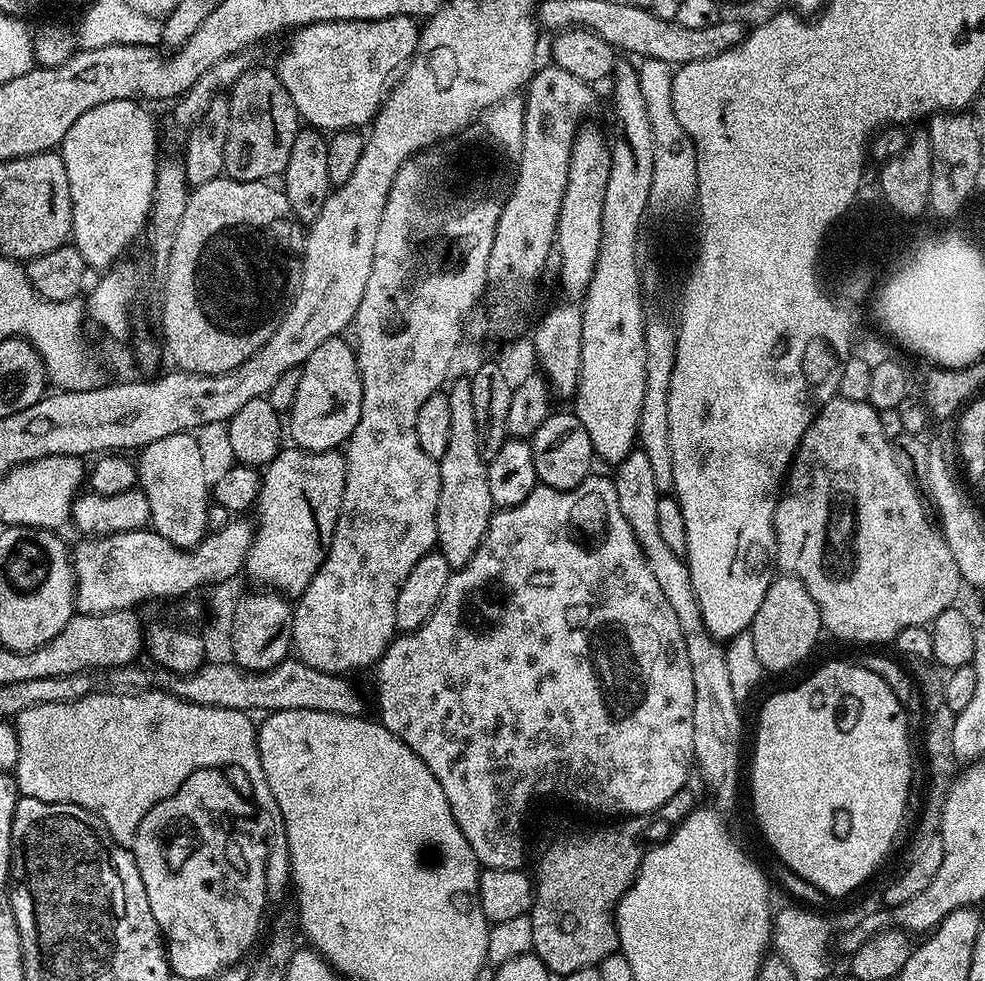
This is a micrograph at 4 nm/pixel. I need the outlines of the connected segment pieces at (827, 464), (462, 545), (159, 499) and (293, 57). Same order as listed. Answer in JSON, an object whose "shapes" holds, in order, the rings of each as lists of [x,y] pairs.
{"shapes":[[[[833,398],[821,408],[820,413],[812,420],[812,425],[801,438],[800,445],[792,458],[791,465],[786,473],[786,483],[782,488],[783,495],[776,501],[774,514],[774,530],[776,531],[775,563],[781,573],[798,578],[806,590],[810,590],[810,598],[820,611],[820,623],[828,628],[840,640],[853,640],[856,644],[884,644],[895,641],[896,636],[906,626],[928,626],[942,610],[953,607],[957,603],[956,595],[962,589],[962,577],[958,566],[954,566],[954,557],[950,555],[950,546],[946,546],[944,537],[940,535],[937,525],[928,521],[924,513],[924,504],[921,493],[898,470],[898,462],[894,462],[892,441],[882,434],[880,413],[867,400],[850,401],[843,398]]],[[[471,379],[451,381],[447,389],[450,402],[450,443],[446,446],[446,454],[439,460],[440,465],[440,493],[438,494],[438,514],[436,515],[436,542],[438,550],[446,558],[446,562],[453,570],[466,566],[470,558],[484,541],[488,523],[494,511],[490,498],[490,482],[488,481],[488,466],[478,454],[478,425],[474,422],[474,394]]],[[[179,432],[166,438],[158,438],[158,442],[150,442],[145,448],[139,449],[137,456],[140,457],[135,457],[134,460],[138,487],[150,502],[151,527],[158,534],[162,534],[162,538],[185,550],[195,548],[209,531],[207,514],[210,507],[210,476],[208,480],[208,472],[204,469],[204,452],[196,438],[191,432]]],[[[395,16],[394,18],[382,18],[381,20],[331,20],[330,22],[322,22],[321,24],[306,24],[295,29],[291,33],[291,36],[292,41],[288,44],[288,52],[281,54],[280,61],[274,64],[274,71],[280,77],[282,86],[286,86],[286,94],[290,94],[290,102],[294,102],[296,113],[299,114],[301,121],[305,125],[319,130],[321,133],[333,134],[349,130],[360,130],[365,126],[371,125],[372,119],[380,111],[386,99],[386,89],[390,84],[388,76],[393,75],[392,77],[395,77],[403,69],[404,65],[408,63],[408,59],[415,54],[416,43],[420,37],[420,28],[413,17]]]]}

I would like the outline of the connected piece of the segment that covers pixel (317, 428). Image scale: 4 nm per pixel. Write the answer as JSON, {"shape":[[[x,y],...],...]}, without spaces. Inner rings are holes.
{"shape":[[[344,338],[327,340],[310,354],[310,358],[300,368],[298,394],[294,394],[294,406],[287,413],[286,428],[292,431],[291,443],[306,452],[331,452],[347,445],[352,436],[354,426],[358,426],[358,418],[362,414],[362,378],[356,361],[356,350]]]}

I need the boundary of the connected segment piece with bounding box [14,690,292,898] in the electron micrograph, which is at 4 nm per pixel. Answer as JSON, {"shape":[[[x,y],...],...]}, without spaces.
{"shape":[[[93,690],[74,702],[50,702],[30,706],[14,717],[18,738],[18,758],[14,779],[20,796],[38,798],[51,804],[73,804],[94,813],[110,830],[110,834],[123,848],[131,849],[138,834],[138,826],[146,814],[158,802],[170,798],[190,774],[203,768],[239,766],[250,774],[251,799],[262,817],[268,838],[266,854],[266,886],[269,897],[276,898],[288,890],[292,876],[290,846],[286,838],[286,822],[282,822],[282,810],[278,810],[278,798],[266,782],[266,770],[262,770],[262,758],[256,745],[257,725],[252,724],[248,712],[239,712],[222,706],[202,706],[189,700],[180,700],[167,690]]]}

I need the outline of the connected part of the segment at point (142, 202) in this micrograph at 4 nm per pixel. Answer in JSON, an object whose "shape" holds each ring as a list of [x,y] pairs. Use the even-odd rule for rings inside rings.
{"shape":[[[136,100],[102,102],[94,110],[86,110],[82,118],[66,130],[64,140],[58,146],[62,162],[66,166],[66,178],[70,182],[72,203],[71,243],[82,254],[89,269],[108,270],[121,259],[120,256],[136,240],[136,235],[145,231],[148,211],[152,205],[154,182],[156,181],[156,124],[152,116]]]}

